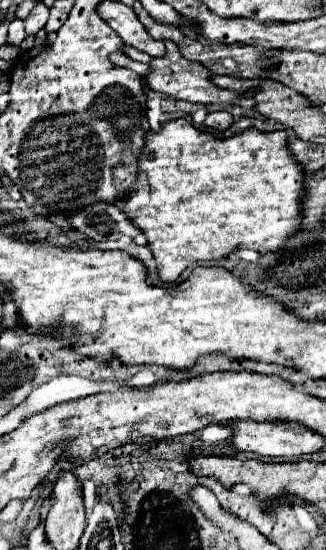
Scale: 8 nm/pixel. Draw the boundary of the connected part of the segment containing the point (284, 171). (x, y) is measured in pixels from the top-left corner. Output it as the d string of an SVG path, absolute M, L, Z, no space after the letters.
M179 118L173 122L167 122L159 132L149 132L149 136L145 138L145 148L139 156L139 180L133 186L133 194L131 198L125 202L123 212L145 232L149 248L157 260L157 268L159 268L159 278L163 282L175 282L181 272L191 266L193 262L199 260L219 260L219 258L227 258L231 252L235 250L257 250L257 252L275 252L279 248L285 246L287 240L291 240L293 236L303 232L303 202L305 200L305 170L301 166L301 162L295 160L295 156L289 150L287 144L287 132L285 130L275 130L275 132L261 132L257 128L247 128L239 134L233 134L231 138L217 138L211 132L201 132L195 126L191 126L187 120Z

